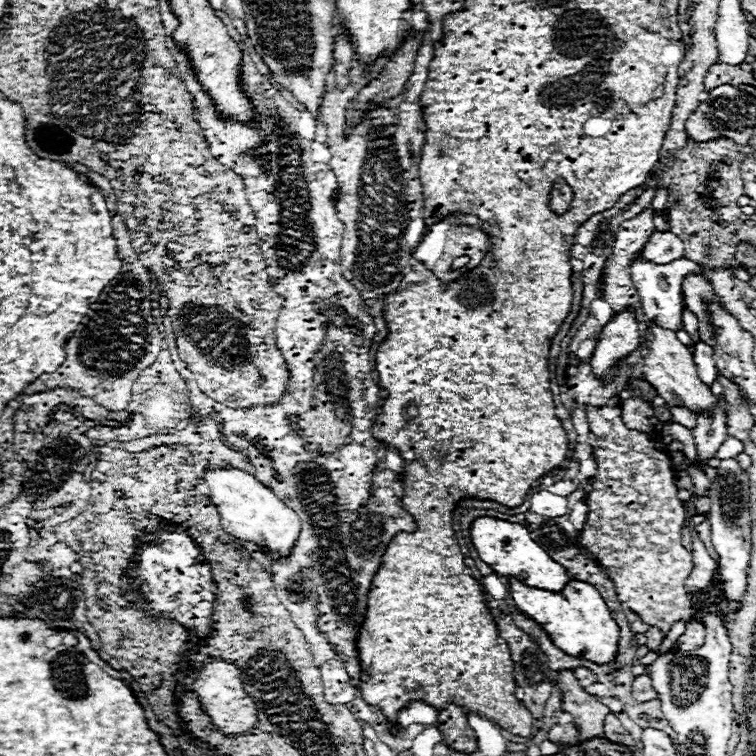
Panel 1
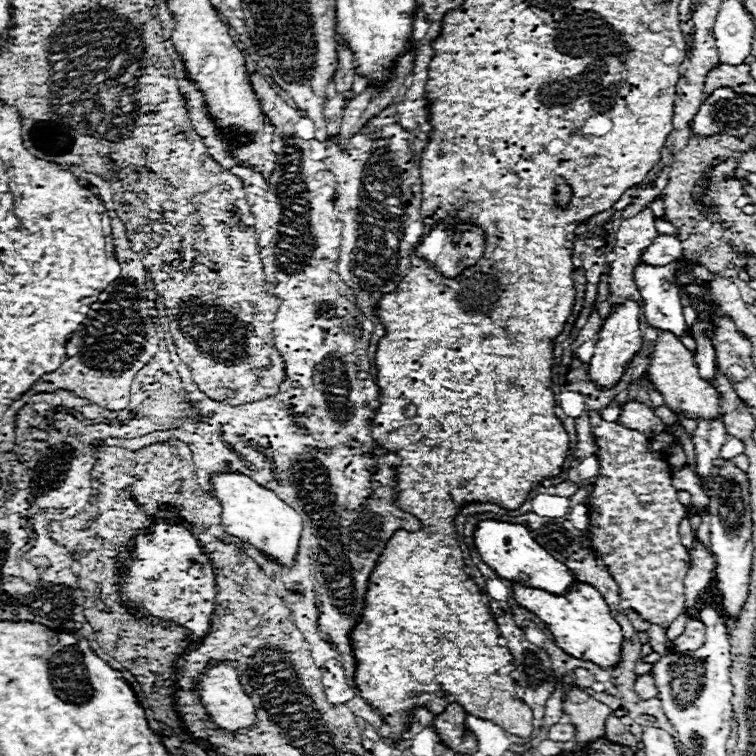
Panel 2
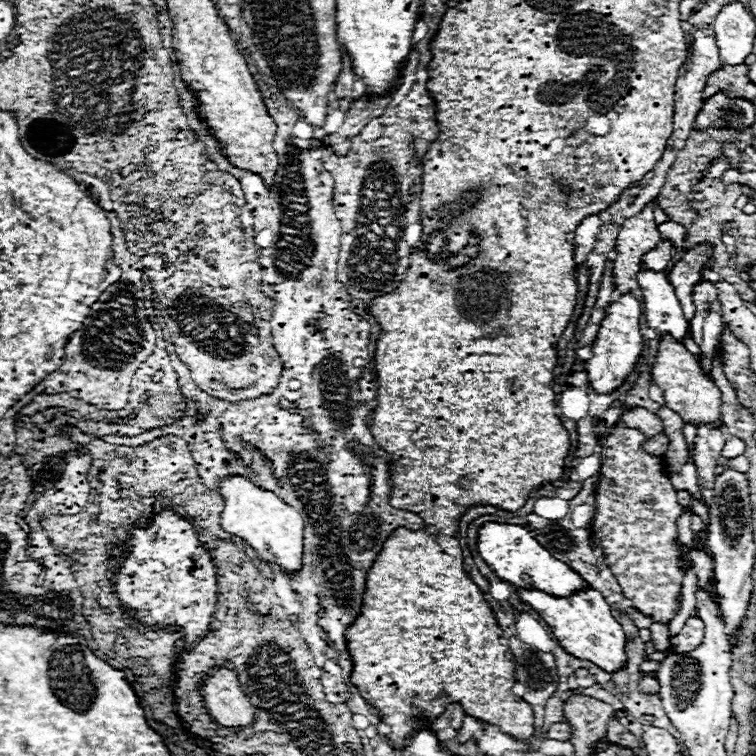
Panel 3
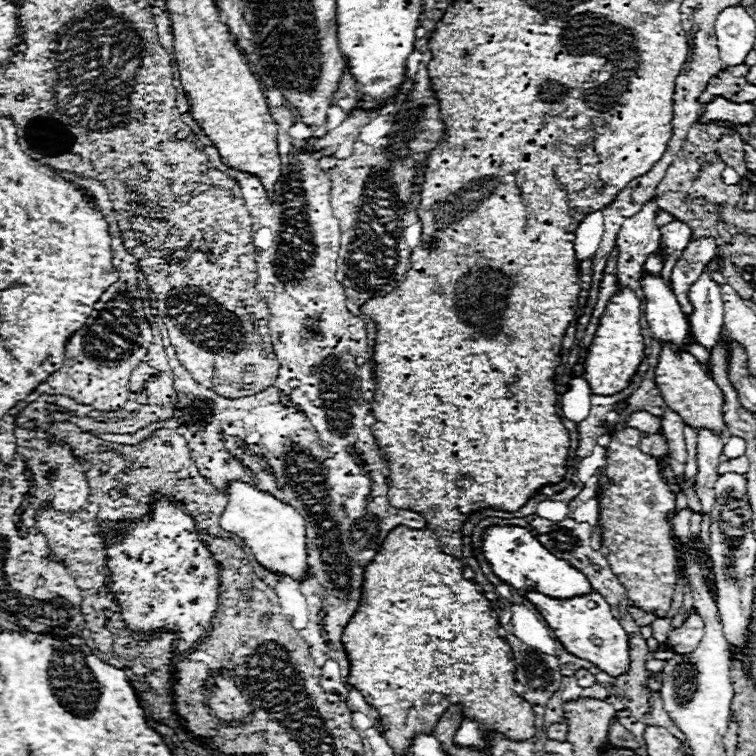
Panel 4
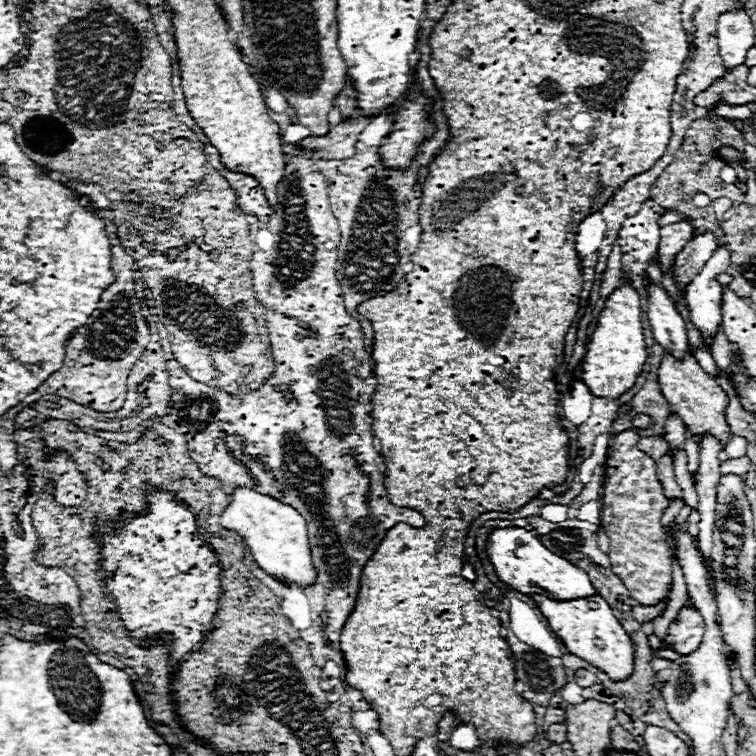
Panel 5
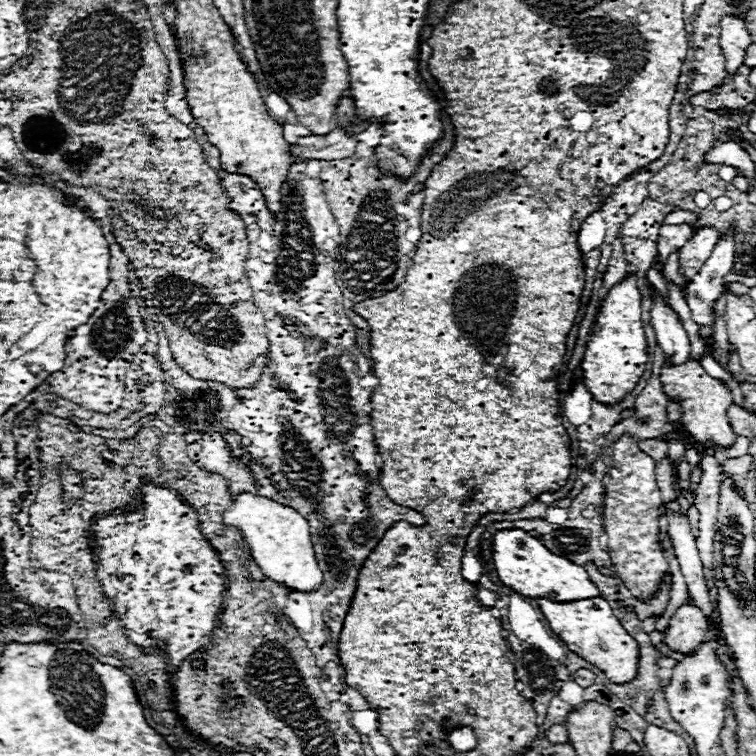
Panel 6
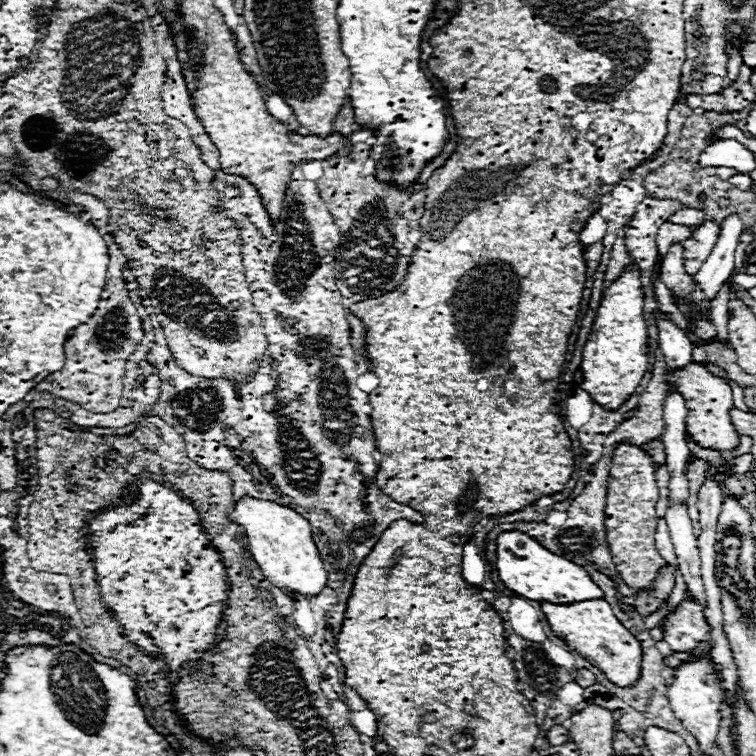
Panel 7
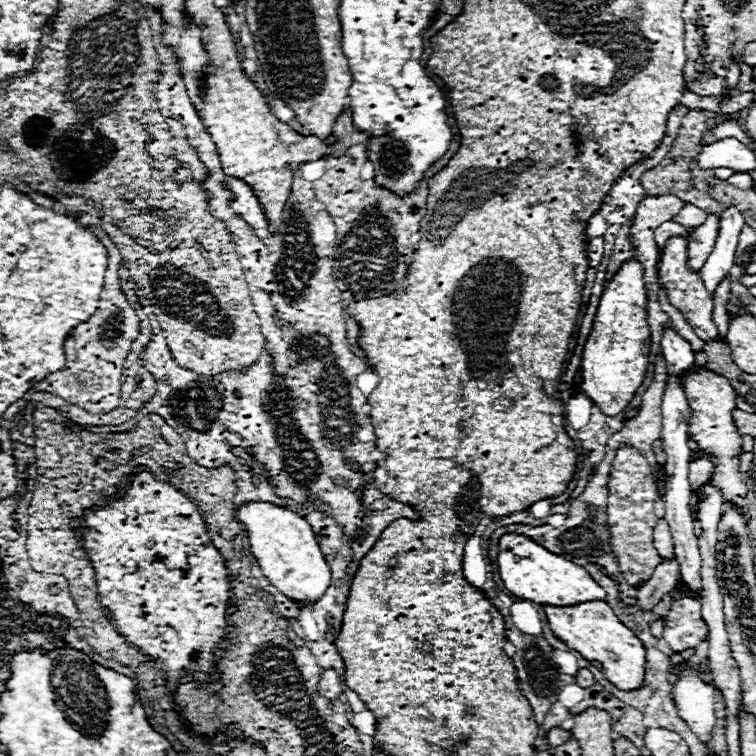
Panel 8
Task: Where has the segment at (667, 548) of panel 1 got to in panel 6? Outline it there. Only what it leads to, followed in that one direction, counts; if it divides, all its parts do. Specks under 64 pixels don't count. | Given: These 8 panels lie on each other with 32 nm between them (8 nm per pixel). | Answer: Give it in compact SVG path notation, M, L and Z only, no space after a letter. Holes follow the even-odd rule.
M622 436L612 444L612 458L610 464L614 466L608 470L606 476L606 500L604 500L604 530L608 534L608 546L610 546L610 558L614 564L616 576L626 584L626 588L632 592L634 598L650 598L658 588L658 580L662 574L668 572L668 562L662 556L662 550L658 546L658 504L662 502L660 490L656 486L654 468L656 462L638 448L638 444L630 436Z

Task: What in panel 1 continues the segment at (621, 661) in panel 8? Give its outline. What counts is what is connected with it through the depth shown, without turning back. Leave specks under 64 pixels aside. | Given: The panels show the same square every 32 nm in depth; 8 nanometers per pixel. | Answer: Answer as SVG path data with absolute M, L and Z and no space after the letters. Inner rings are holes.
M508 578L508 582L510 582L510 594L516 602L516 608L522 610L532 620L536 620L548 632L554 646L558 646L562 652L596 664L608 664L616 658L620 626L614 622L606 602L602 600L600 592L592 584L570 580L562 592L548 592L548 590L526 586L516 578Z

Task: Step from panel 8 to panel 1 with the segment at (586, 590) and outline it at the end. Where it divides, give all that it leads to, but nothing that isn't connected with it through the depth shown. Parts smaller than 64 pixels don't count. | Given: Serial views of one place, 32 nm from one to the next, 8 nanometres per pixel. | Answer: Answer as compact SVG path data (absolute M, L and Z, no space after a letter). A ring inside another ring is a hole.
M476 518L472 524L472 544L476 546L480 558L500 576L508 578L518 578L526 586L532 588L542 588L548 592L560 592L568 582L570 574L562 564L552 560L544 548L540 548L532 538L528 528L522 524L512 524L506 520L496 520L496 518Z

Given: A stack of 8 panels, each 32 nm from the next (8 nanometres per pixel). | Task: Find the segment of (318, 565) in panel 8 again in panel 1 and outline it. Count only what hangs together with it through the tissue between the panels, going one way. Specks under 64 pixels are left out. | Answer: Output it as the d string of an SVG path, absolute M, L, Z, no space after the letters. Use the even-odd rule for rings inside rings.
M220 468L208 470L204 476L208 484L208 496L218 506L222 528L240 540L254 542L266 552L274 552L278 556L288 556L300 534L300 516L282 504L272 490L262 486L252 474L236 468Z

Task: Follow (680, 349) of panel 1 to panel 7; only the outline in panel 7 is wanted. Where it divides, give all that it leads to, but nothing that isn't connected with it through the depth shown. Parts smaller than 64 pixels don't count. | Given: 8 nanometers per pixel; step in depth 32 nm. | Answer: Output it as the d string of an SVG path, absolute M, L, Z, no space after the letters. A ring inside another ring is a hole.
M692 362L678 372L666 372L666 382L672 382L674 388L678 388L678 392L686 398L686 408L688 408L686 428L690 440L694 440L700 448L716 450L720 454L728 454L738 448L740 434L736 432L730 420L730 408L734 406L732 388L724 378L714 376L702 364Z

